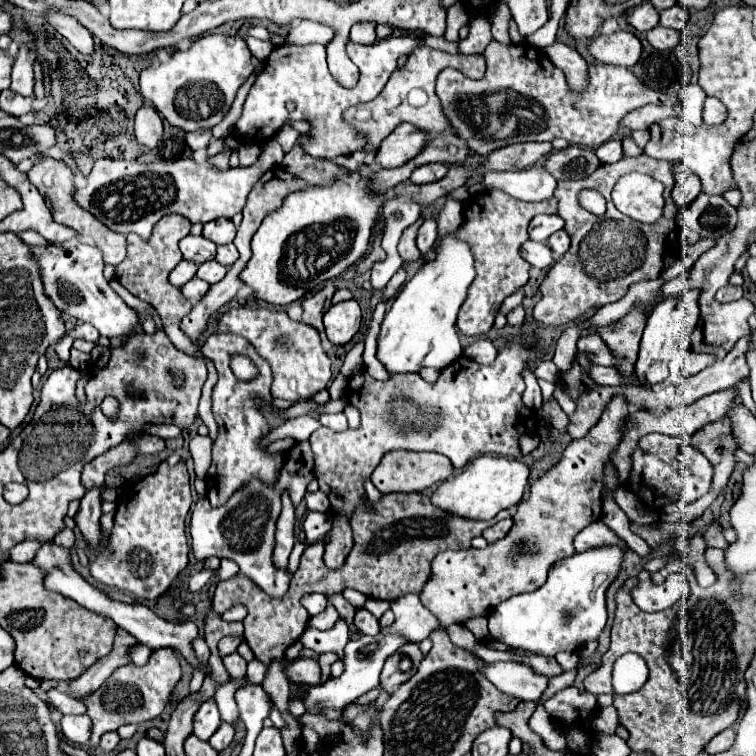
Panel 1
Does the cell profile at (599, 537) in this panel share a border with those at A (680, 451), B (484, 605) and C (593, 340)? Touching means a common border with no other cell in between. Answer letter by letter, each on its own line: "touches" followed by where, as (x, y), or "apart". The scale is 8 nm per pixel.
A: apart
B: touches (580, 531)
C: apart

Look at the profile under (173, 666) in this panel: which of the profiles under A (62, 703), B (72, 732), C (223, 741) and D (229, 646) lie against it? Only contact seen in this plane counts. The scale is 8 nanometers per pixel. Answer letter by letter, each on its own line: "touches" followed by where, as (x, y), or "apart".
A: touches (85, 707)
B: touches (91, 728)
C: apart
D: apart

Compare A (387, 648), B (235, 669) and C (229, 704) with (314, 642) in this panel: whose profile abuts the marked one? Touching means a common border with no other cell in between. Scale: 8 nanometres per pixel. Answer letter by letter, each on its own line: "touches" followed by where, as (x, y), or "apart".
A: touches (344, 650)
B: apart
C: apart

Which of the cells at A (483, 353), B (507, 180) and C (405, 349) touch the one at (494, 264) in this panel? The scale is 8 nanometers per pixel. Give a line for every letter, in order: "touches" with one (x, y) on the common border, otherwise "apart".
A: touches (478, 336)
B: touches (516, 197)
C: touches (470, 283)

